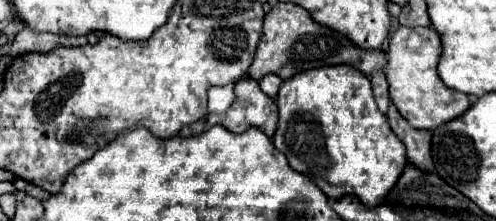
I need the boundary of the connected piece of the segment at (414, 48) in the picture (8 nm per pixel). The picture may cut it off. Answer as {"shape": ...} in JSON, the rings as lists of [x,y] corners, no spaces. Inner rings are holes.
{"shape":[[[399,26],[391,36],[387,50],[385,76],[389,84],[389,98],[399,114],[415,128],[433,128],[469,108],[467,94],[453,92],[437,76],[437,62],[441,56],[441,40],[433,28],[407,28]]]}

